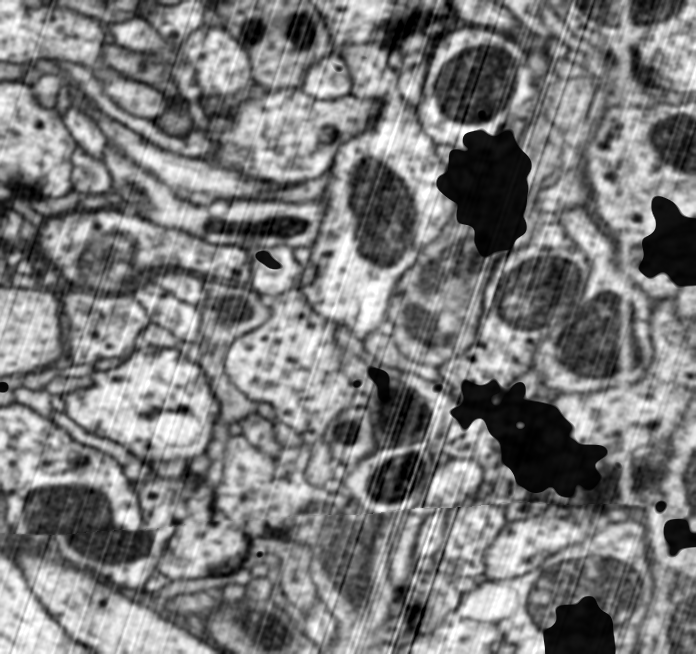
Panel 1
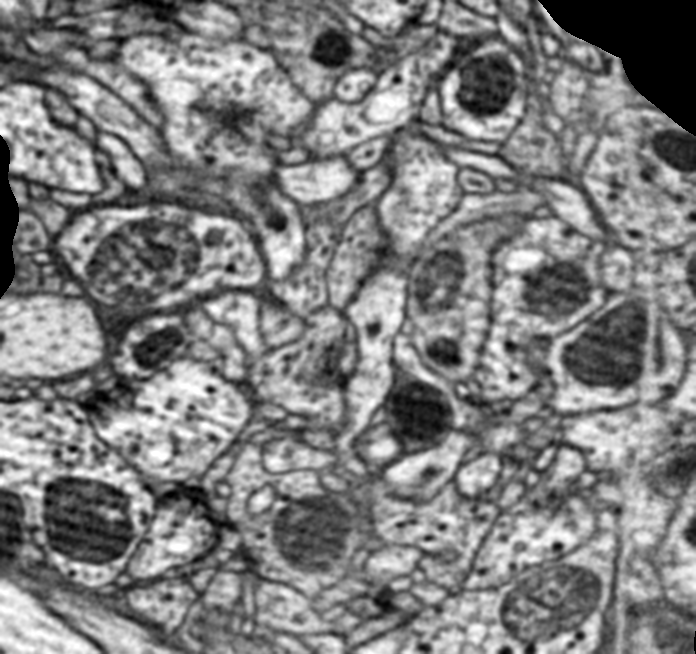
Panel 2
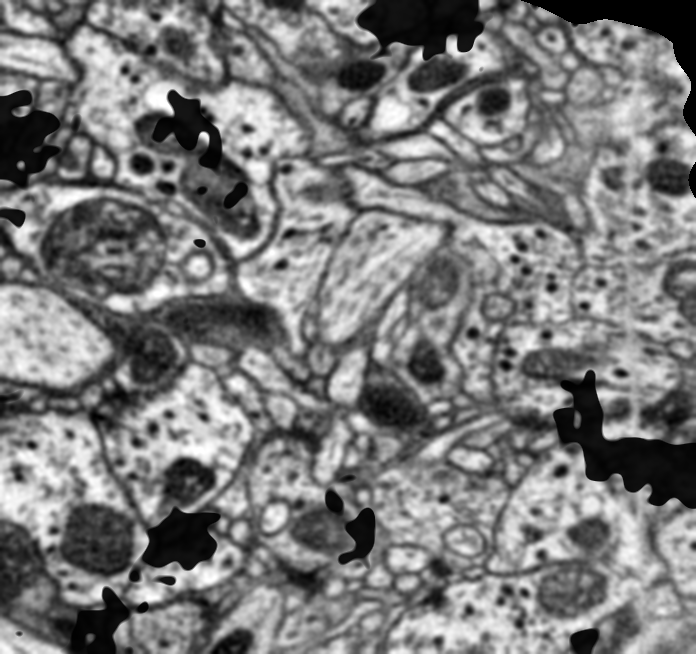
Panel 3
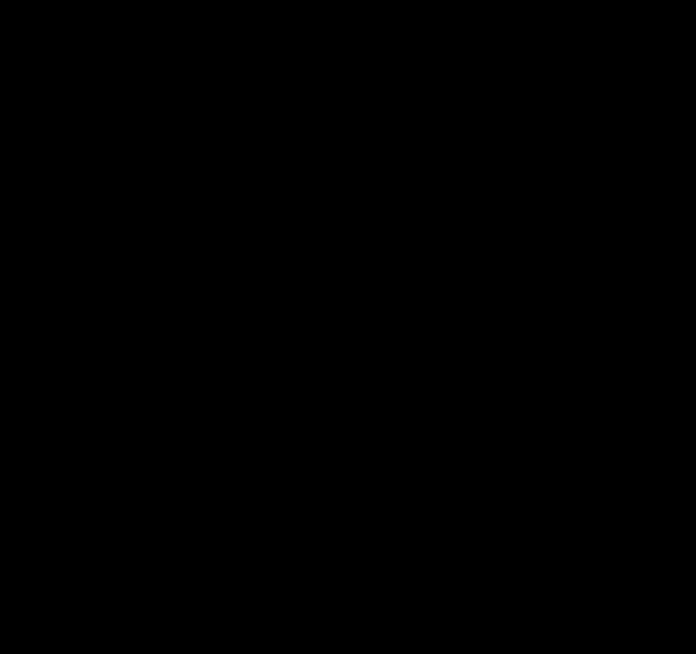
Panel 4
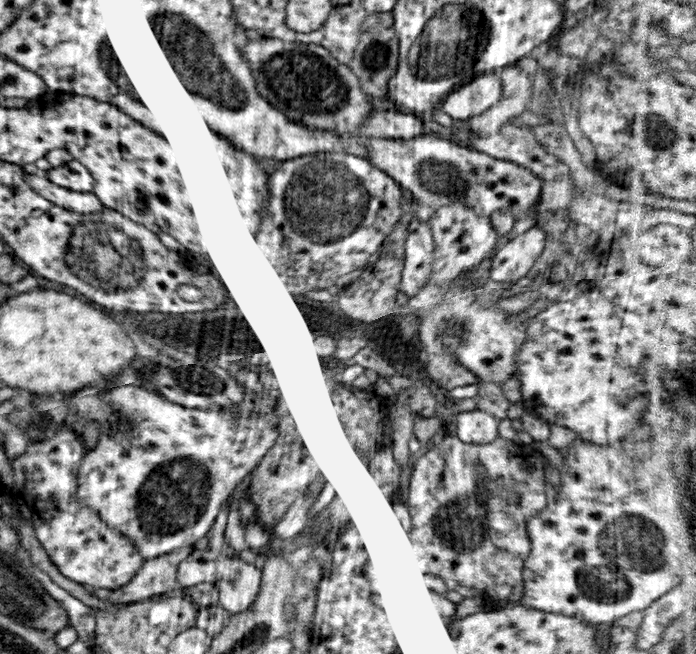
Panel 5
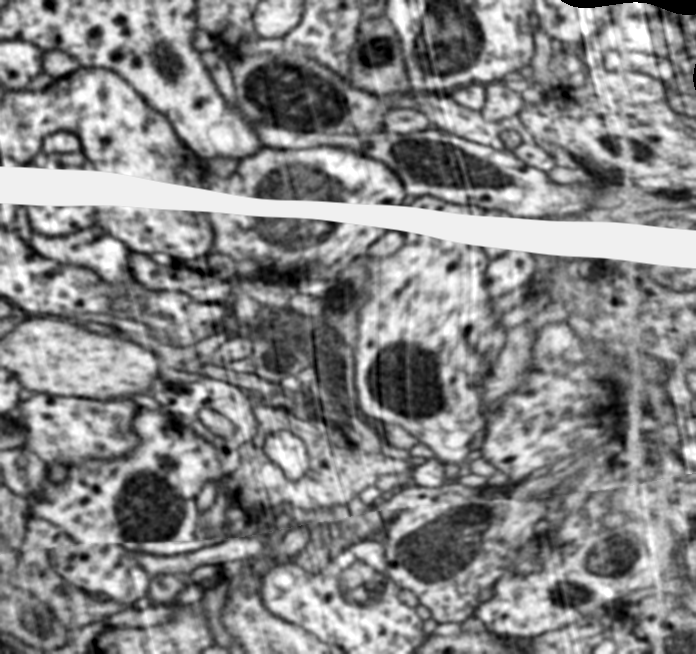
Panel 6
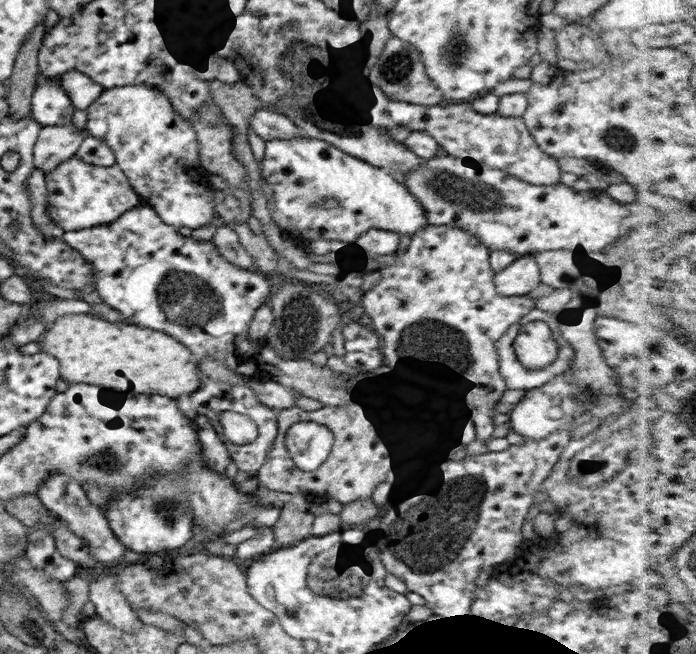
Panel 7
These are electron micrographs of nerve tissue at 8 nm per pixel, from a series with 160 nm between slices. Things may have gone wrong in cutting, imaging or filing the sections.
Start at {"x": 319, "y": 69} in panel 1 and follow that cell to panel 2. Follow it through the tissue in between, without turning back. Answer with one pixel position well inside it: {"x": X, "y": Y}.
{"x": 355, "y": 87}

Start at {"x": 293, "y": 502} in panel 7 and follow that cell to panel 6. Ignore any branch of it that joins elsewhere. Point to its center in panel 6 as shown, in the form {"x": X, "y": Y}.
{"x": 317, "y": 555}

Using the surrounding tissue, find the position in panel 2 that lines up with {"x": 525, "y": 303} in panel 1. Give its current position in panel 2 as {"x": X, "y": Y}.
{"x": 547, "y": 302}

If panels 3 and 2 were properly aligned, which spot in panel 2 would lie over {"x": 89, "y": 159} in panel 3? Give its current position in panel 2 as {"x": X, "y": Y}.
{"x": 111, "y": 177}

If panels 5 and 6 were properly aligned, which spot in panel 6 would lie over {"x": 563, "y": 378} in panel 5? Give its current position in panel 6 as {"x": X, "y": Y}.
{"x": 529, "y": 424}

